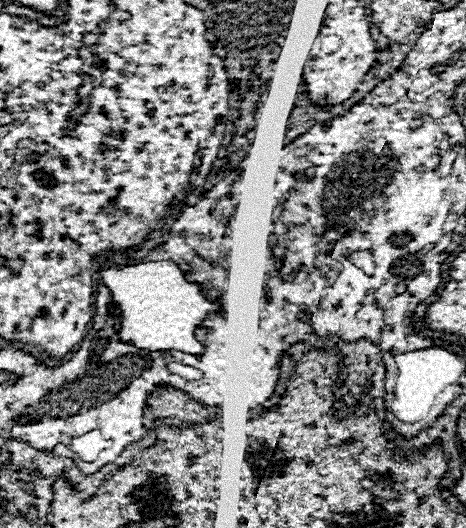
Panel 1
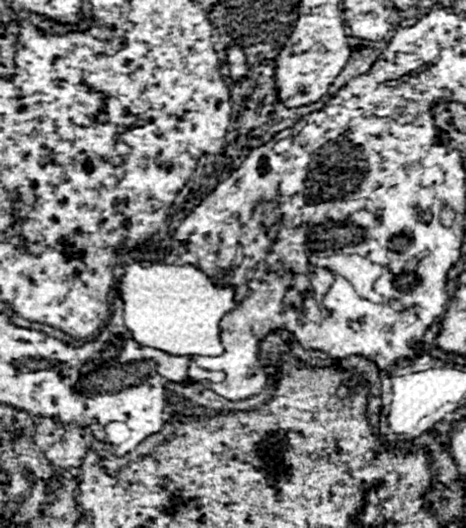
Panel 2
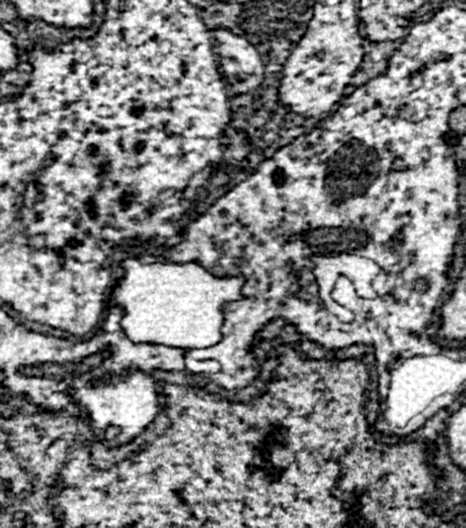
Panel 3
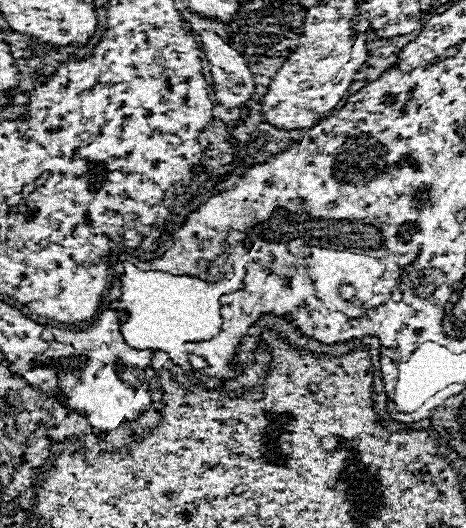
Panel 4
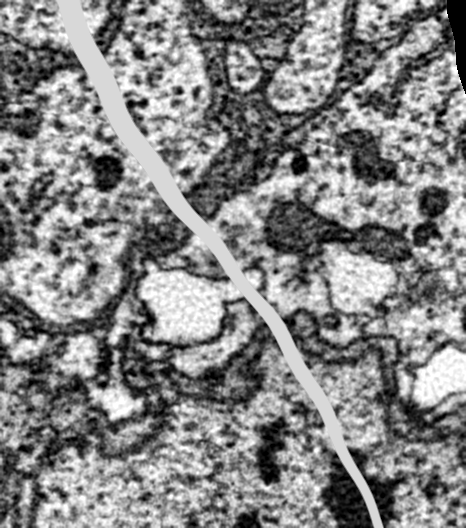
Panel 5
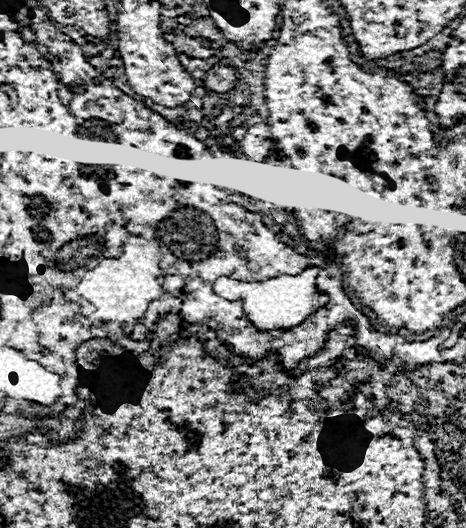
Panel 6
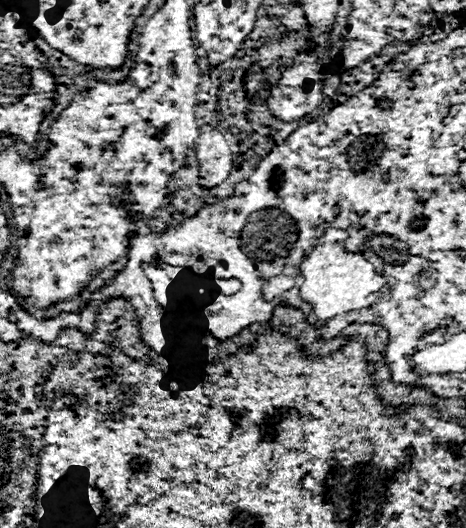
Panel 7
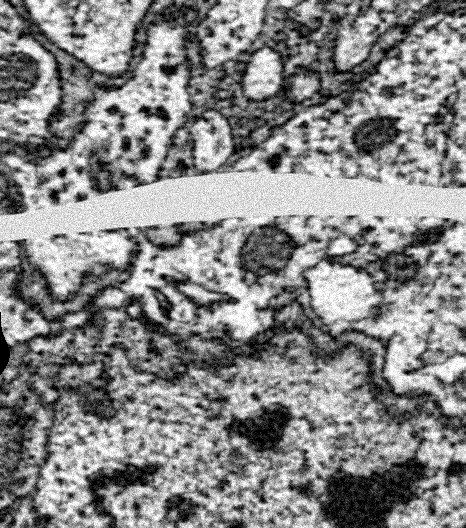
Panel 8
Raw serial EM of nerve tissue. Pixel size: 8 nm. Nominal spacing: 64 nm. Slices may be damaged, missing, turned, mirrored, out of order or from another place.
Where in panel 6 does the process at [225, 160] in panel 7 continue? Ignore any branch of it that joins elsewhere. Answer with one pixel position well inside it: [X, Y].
[255, 144]

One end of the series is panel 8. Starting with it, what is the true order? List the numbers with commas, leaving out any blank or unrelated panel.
8, 7, 6, 5, 4, 3, 2, 1

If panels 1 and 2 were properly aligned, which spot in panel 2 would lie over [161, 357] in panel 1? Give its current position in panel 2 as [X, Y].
[187, 360]

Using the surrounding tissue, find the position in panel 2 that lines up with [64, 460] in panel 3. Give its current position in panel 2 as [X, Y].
[79, 453]

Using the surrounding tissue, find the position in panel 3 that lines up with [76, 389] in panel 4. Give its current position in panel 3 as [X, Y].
[82, 390]

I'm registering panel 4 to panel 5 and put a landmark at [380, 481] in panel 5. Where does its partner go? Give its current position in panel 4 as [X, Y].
[374, 468]

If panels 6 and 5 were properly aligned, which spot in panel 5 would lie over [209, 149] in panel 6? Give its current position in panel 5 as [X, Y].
[272, 163]

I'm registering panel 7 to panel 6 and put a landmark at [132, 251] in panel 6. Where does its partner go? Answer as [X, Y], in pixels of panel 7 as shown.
[327, 250]

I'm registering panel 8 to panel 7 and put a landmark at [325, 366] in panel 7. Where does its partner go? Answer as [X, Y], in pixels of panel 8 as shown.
[326, 374]

